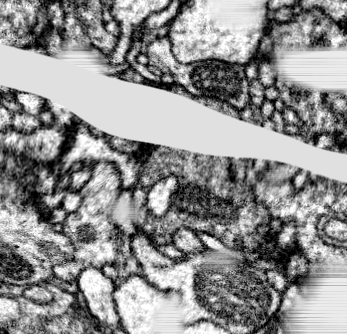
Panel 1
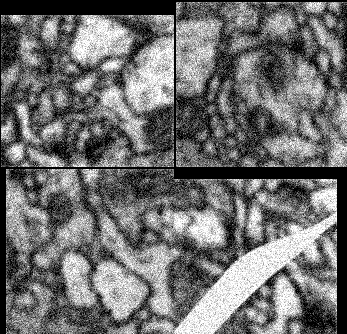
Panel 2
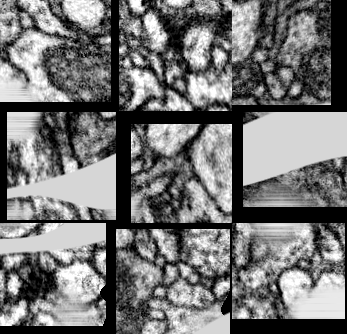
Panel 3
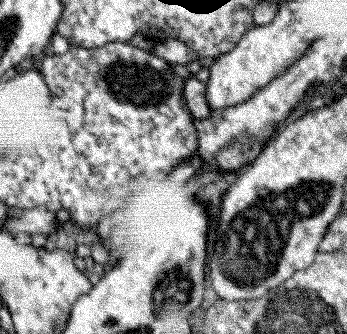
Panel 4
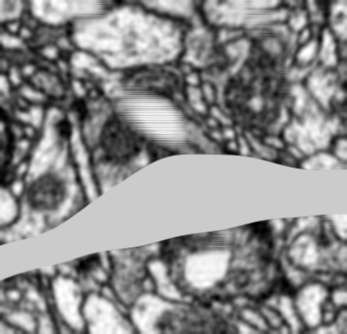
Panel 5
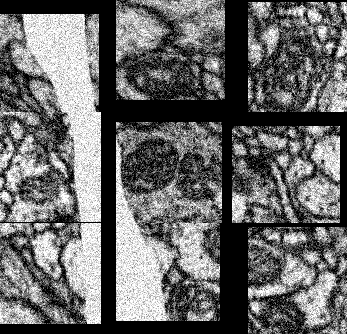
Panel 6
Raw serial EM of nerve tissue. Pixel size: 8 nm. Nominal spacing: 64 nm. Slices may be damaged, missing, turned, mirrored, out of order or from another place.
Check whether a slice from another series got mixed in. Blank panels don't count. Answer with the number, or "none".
4

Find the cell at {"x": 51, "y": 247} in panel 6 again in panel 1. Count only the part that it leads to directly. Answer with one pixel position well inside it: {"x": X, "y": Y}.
{"x": 96, "y": 287}

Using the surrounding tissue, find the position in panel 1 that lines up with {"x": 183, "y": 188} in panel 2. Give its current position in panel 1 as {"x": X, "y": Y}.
{"x": 226, "y": 206}

